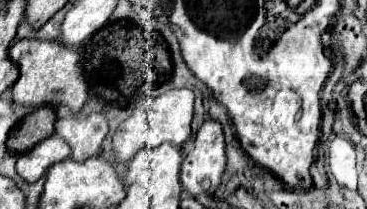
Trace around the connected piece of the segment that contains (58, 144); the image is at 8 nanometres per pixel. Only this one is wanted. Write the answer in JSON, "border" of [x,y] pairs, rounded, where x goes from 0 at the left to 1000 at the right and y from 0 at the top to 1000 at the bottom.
{"border":[[[144,636],[139,656],[106,675],[90,713],[46,742],[46,828],[74,876],[95,876],[106,847],[128,828],[128,809],[144,780],[161,780],[188,742],[193,742],[188,694],[161,646]]]}

